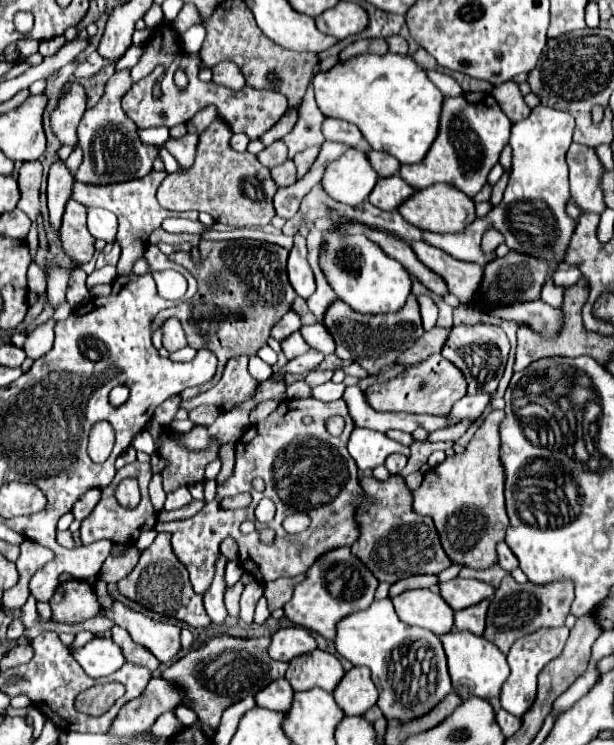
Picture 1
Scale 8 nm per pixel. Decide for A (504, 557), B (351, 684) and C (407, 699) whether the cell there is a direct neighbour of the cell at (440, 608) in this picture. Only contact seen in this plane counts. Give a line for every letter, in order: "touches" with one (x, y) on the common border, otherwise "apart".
A: apart
B: apart
C: touches (410, 624)

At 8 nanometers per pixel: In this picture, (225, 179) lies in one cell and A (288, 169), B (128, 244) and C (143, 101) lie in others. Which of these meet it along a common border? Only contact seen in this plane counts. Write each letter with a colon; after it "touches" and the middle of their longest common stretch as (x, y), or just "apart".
A: touches (273, 179)
B: touches (168, 208)
C: touches (225, 124)

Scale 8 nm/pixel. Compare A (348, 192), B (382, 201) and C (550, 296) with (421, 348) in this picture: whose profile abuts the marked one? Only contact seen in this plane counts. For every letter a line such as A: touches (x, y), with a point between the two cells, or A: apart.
A: apart
B: apart
C: apart

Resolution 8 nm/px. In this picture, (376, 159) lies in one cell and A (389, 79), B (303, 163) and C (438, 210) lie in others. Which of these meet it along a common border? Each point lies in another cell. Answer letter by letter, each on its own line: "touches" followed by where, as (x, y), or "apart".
A: touches (386, 153)
B: apart
C: apart

